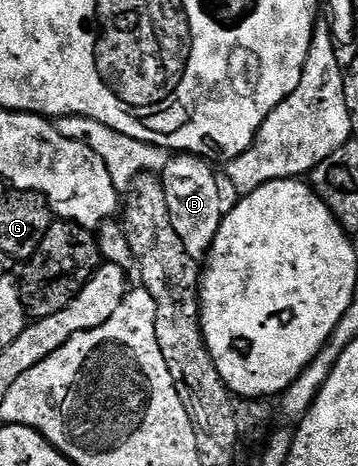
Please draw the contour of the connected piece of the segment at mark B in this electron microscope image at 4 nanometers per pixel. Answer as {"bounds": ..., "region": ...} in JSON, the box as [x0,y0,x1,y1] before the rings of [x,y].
{"bounds":[160,153,224,261],"region":[[[178,153],[171,158],[165,170],[160,173],[162,188],[168,197],[168,213],[172,217],[172,229],[176,229],[180,242],[184,244],[184,250],[188,257],[199,261],[205,260],[212,249],[212,241],[222,224],[224,206],[222,207],[222,191],[218,188],[218,179],[207,160],[189,153]]]}

